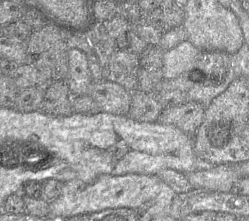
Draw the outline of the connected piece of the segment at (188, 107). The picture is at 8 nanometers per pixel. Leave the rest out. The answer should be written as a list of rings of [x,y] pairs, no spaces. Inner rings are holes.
[[[185,102],[179,106],[165,108],[161,111],[158,122],[174,125],[187,135],[194,137],[202,124],[205,107],[196,102]]]

